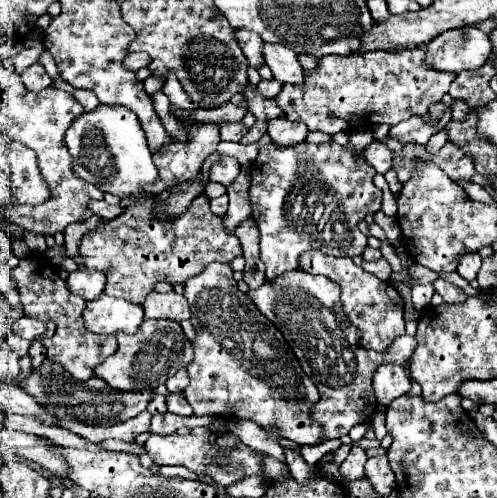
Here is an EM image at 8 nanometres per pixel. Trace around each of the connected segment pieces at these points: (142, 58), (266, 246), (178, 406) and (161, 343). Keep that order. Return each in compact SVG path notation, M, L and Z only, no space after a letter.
M134 52L134 54L128 54L124 58L124 66L130 68L130 70L140 70L140 68L144 68L148 64L150 64L150 56L144 54L144 52Z
M302 142L302 144L296 144L296 146L290 146L290 148L282 148L282 146L276 146L276 144L268 144L260 150L258 158L252 162L250 166L250 176L252 176L252 186L250 186L250 202L252 202L252 218L256 220L258 224L258 230L260 230L260 258L262 262L266 264L266 280L272 282L276 280L278 276L282 276L284 272L290 272L290 270L298 270L300 268L300 252L306 252L306 250L322 250L326 254L332 254L332 256L358 256L364 252L366 248L366 236L358 230L358 220L362 220L370 210L368 206L380 206L382 202L382 192L374 186L372 178L374 178L376 170L372 166L368 166L364 162L364 156L362 154L354 154L350 150L350 146L338 146L336 142L328 142L328 144L308 144L308 142Z
M168 394L166 406L168 406L168 412L172 412L172 414L192 416L192 406L186 402L186 398L182 394Z
M144 320L144 324L140 326L140 334L142 338L132 338L130 334L118 332L118 350L94 368L94 374L108 382L108 386L122 392L154 390L158 384L164 384L178 368L184 368L192 360L192 344L184 336L178 322Z

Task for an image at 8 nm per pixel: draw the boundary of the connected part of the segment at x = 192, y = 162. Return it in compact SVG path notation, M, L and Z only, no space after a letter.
M216 124L186 126L190 134L188 142L172 142L162 152L154 154L154 164L158 168L158 180L148 188L152 194L160 194L174 188L180 182L196 180L200 174L200 164L212 154L220 142Z

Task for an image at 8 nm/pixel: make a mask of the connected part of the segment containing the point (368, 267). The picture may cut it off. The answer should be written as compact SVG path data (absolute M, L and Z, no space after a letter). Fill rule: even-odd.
M380 258L378 262L364 262L362 268L380 280L390 280L390 274L392 274L392 268L384 258Z

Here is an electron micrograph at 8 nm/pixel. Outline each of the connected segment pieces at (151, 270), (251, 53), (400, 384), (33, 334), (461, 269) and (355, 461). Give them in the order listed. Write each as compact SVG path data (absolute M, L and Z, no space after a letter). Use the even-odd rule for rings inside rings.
M204 194L194 198L194 202L188 206L188 210L182 216L178 216L176 220L170 220L170 222L158 222L154 218L154 198L138 200L136 196L130 196L130 198L124 198L120 202L120 206L124 210L120 216L116 216L110 222L104 222L102 226L106 226L106 228L100 234L98 234L98 228L96 228L94 232L88 232L80 242L80 256L84 258L84 266L94 268L94 270L102 270L106 274L106 278L108 278L106 290L108 292L104 292L104 294L108 294L108 296L124 298L128 302L138 304L154 288L154 284L158 284L162 280L170 282L172 286L184 284L188 280L188 276L200 274L206 268L208 262L216 262L216 260L230 262L238 254L242 254L238 238L234 234L228 234L222 228L222 218L212 214L210 202Z
M236 30L236 40L244 52L244 56L248 58L248 64L252 68L260 68L264 64L264 42L260 40L260 36L256 36L256 32L250 30Z
M382 364L374 374L372 386L374 386L378 402L382 406L388 406L398 396L408 394L412 382L406 374L406 368L396 366L396 364Z
M24 316L12 324L12 330L14 330L14 334L18 334L26 340L34 340L46 332L46 324L42 320L34 320L34 318Z
M474 252L474 254L466 254L466 256L462 256L462 260L460 260L456 272L458 272L462 278L466 278L466 280L470 282L470 280L476 278L478 268L480 268L480 256Z
M352 446L352 452L348 454L348 458L340 464L340 472L346 480L362 480L364 478L364 464L366 464L368 456L362 448Z

